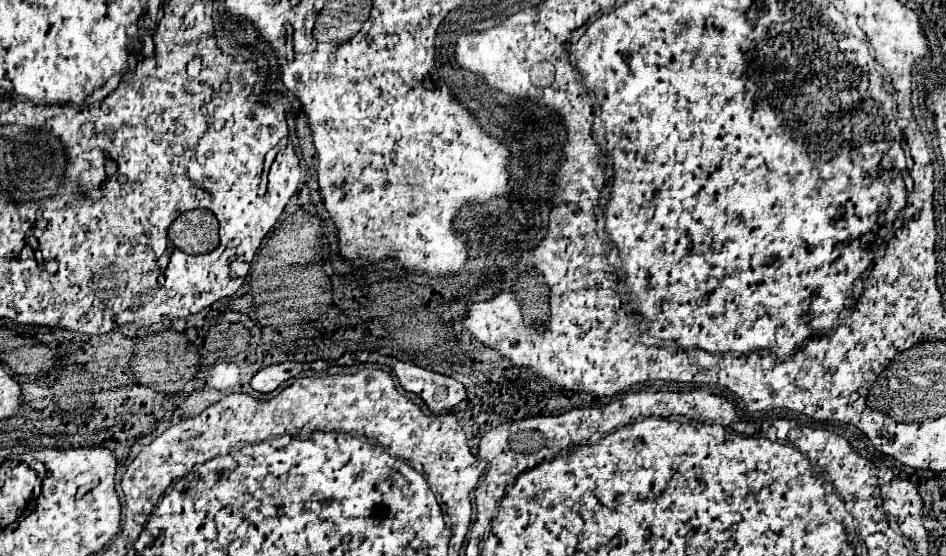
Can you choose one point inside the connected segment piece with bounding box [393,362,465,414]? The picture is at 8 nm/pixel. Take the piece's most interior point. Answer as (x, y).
(439, 392)

